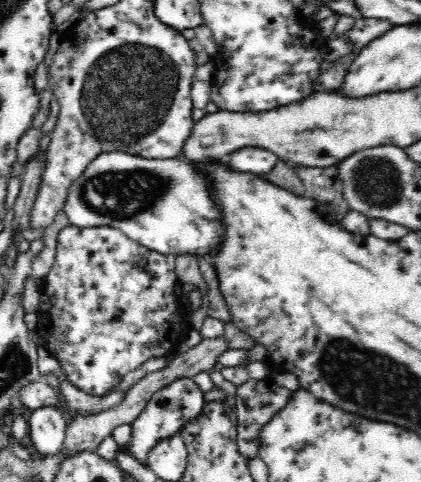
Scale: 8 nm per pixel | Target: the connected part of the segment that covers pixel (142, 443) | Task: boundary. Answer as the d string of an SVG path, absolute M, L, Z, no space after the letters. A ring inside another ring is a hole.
M190 377L175 380L163 387L162 390L155 392L141 415L134 422L131 422L130 447L132 447L132 457L141 465L147 465L151 449L156 447L161 439L179 433L186 422L203 412L206 403L203 397L204 393Z

